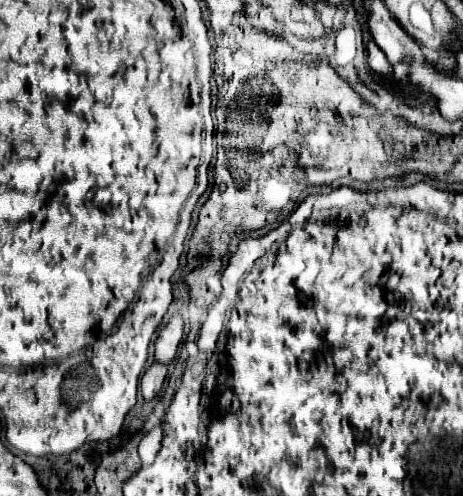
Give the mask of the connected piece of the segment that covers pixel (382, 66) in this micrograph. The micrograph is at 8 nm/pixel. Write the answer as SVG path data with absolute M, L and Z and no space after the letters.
M370 40L370 44L368 44L368 64L376 74L382 74L386 78L392 76L392 66L390 66L390 62L386 62L386 56L382 54L382 50L376 48L374 40Z

